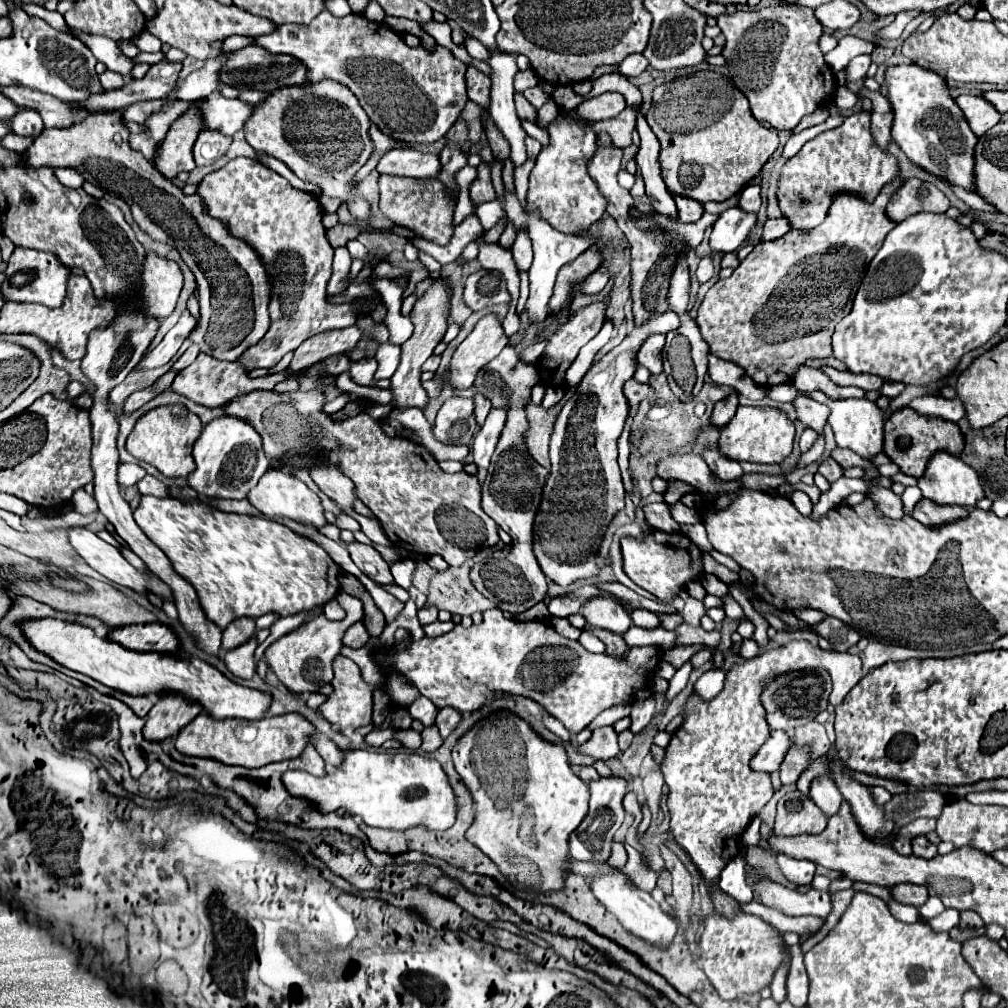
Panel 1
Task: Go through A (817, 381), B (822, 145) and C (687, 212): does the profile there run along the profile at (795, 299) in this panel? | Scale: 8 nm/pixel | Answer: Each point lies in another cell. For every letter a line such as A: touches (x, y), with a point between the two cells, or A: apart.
A: touches (797, 372)
B: touches (837, 196)
C: apart

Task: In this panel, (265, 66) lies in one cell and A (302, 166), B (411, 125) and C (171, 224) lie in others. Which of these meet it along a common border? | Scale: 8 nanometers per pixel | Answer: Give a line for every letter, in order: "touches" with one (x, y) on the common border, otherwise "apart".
A: touches (288, 85)
B: touches (285, 54)
C: apart

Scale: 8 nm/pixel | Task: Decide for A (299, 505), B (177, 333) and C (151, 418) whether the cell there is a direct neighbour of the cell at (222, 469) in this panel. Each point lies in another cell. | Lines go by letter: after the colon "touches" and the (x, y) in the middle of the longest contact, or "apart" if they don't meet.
A: touches (256, 483)
B: apart
C: touches (192, 451)

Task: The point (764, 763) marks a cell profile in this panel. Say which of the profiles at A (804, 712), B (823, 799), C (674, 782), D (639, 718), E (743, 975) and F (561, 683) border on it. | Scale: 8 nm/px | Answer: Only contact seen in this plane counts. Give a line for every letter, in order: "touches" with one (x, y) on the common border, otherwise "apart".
A: touches (781, 730)
B: apart
C: touches (754, 755)
D: apart
E: apart
F: apart

